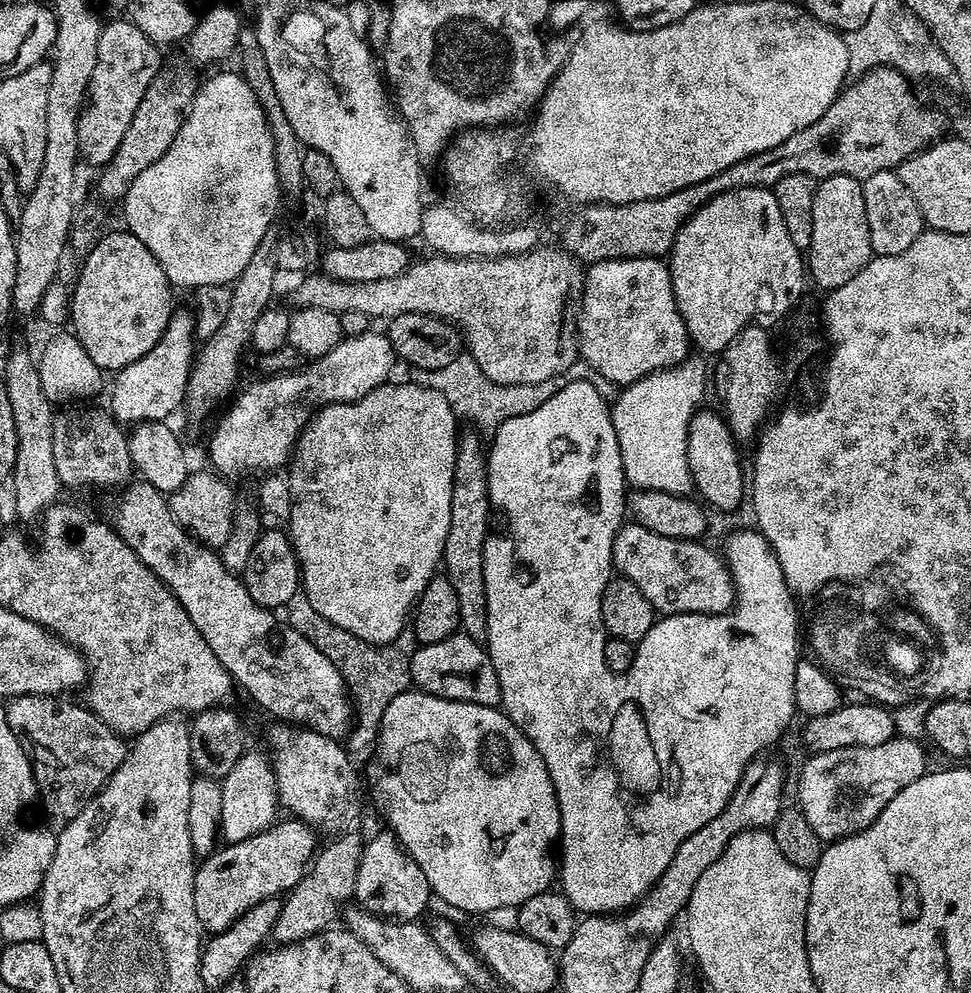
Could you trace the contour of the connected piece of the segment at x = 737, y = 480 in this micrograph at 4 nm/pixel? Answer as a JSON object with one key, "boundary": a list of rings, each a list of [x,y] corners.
{"boundary":[[[697,411],[688,431],[688,469],[699,499],[709,509],[717,508],[717,513],[731,514],[746,500],[746,472],[740,469],[738,441],[719,411],[704,411]]]}

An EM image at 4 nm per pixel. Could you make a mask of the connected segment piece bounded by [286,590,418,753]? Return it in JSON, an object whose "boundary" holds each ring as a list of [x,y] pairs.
{"boundary":[[[303,590],[294,594],[292,601],[286,605],[287,612],[287,627],[310,638],[310,642],[314,642],[314,646],[318,646],[318,650],[322,650],[322,654],[326,654],[326,658],[330,658],[334,666],[338,666],[344,685],[354,701],[354,727],[347,737],[347,747],[353,753],[360,752],[363,748],[371,749],[380,738],[380,723],[382,714],[386,714],[386,706],[390,706],[390,702],[398,698],[398,694],[409,691],[412,684],[410,662],[418,647],[415,632],[405,630],[388,644],[371,644],[350,634],[350,630],[342,630],[322,618],[322,614],[318,614],[318,610],[310,606],[308,595]]]}

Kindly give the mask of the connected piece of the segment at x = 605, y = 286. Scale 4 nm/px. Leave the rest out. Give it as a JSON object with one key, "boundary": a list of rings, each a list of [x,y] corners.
{"boundary":[[[647,256],[587,265],[578,335],[582,360],[602,379],[619,386],[633,384],[643,376],[687,360],[690,355],[688,331],[674,298],[667,263]]]}

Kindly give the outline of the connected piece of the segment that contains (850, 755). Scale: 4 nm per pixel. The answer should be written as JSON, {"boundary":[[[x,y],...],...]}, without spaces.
{"boundary":[[[903,734],[897,735],[890,742],[882,742],[882,746],[858,746],[817,752],[807,758],[809,760],[800,772],[800,785],[796,788],[797,794],[800,795],[798,807],[822,842],[840,840],[843,836],[853,836],[869,828],[878,818],[878,814],[886,810],[886,802],[890,802],[894,794],[910,786],[910,782],[914,782],[926,771],[923,746],[916,740],[907,740]]]}

